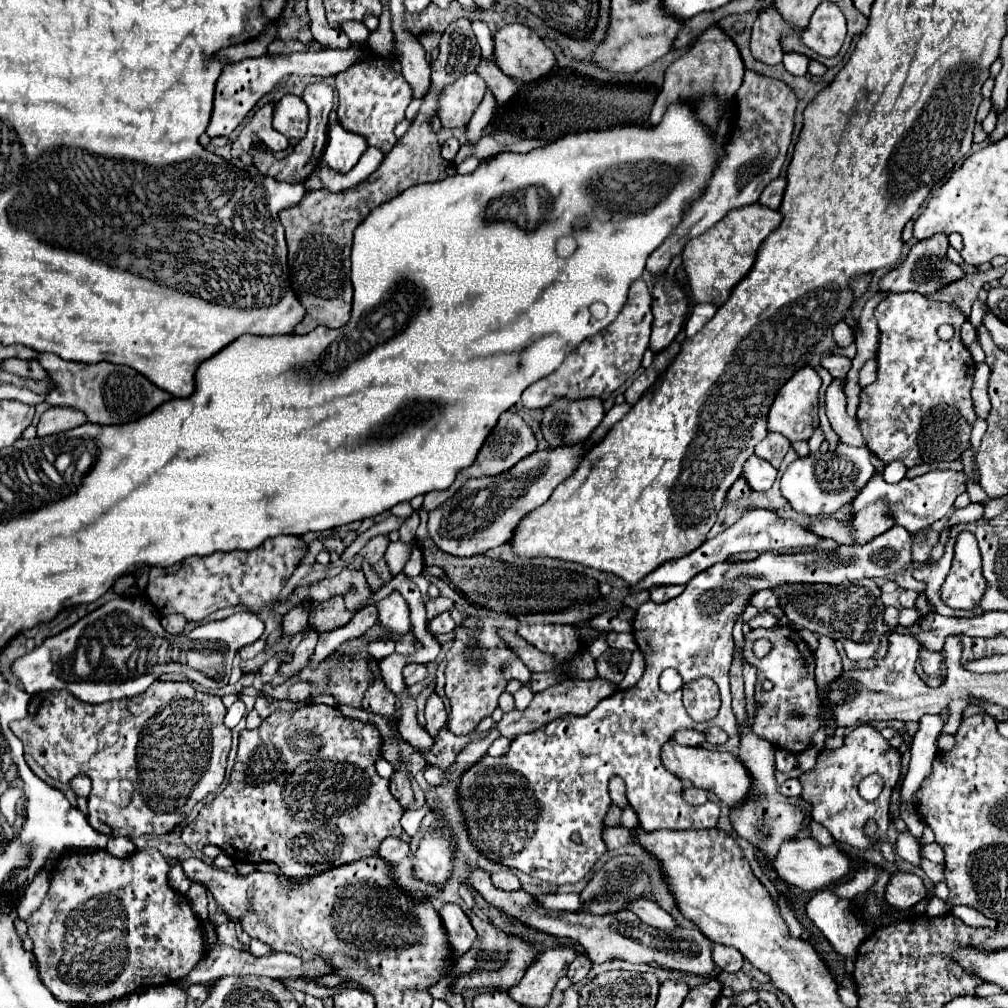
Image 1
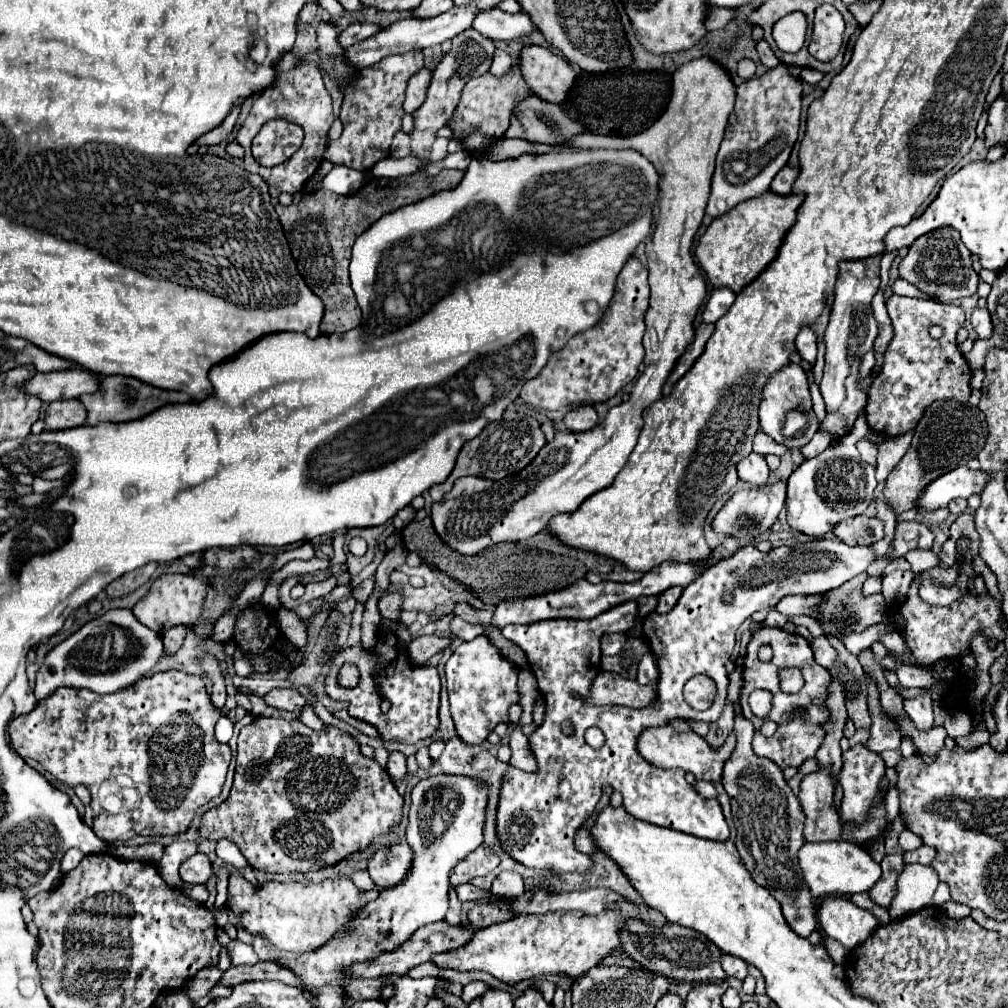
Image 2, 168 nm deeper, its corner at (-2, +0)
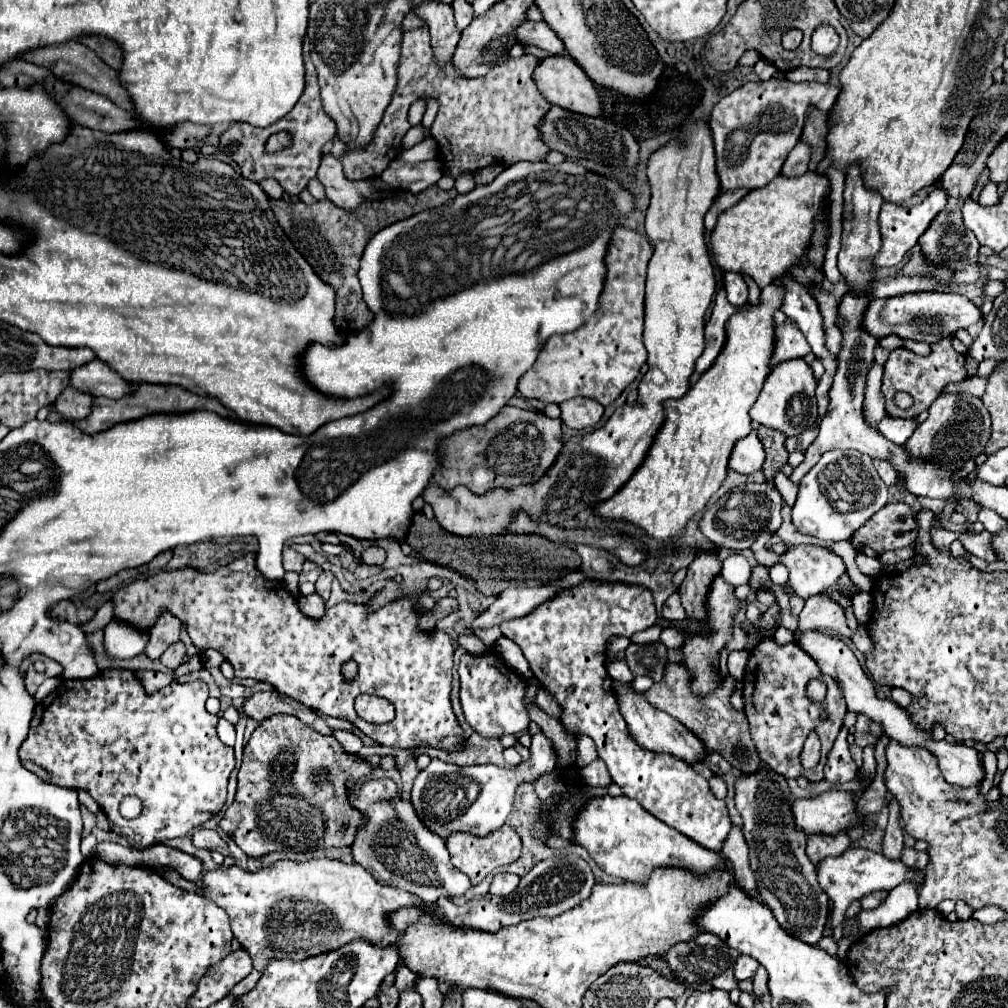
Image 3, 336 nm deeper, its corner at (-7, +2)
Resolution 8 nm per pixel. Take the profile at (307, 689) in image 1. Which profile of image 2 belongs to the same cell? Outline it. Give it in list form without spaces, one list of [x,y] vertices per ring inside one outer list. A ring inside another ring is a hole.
[[[273,688],[269,694],[263,696],[263,700],[279,710],[287,710],[287,712],[295,712],[301,710],[305,704],[305,698],[295,690],[295,688]]]

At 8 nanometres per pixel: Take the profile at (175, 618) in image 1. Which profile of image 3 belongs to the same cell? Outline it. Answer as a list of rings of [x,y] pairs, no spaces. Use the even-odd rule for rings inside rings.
[[[176,642],[172,644],[162,656],[160,656],[160,662],[168,668],[168,670],[176,670],[182,662],[184,662],[184,656],[186,656],[186,648],[182,642]]]

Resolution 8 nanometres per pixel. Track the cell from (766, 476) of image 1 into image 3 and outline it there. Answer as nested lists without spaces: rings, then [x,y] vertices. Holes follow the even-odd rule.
[[[750,432],[748,436],[740,438],[734,444],[728,466],[730,466],[730,470],[742,472],[742,474],[752,474],[762,468],[762,460],[764,460],[762,442],[758,440],[756,432]]]

